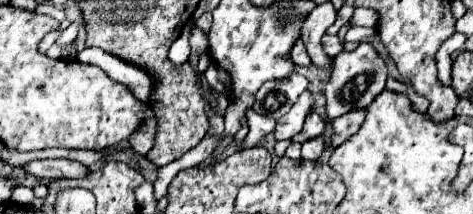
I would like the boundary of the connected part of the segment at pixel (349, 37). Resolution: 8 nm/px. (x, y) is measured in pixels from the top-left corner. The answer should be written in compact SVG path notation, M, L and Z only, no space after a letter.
M350 27L346 36L345 42L360 42L366 37L376 34L376 29L368 27Z

